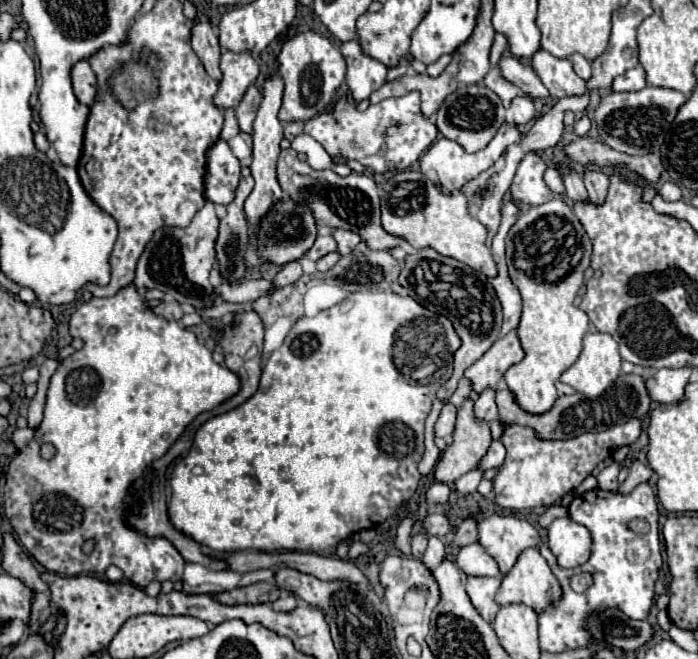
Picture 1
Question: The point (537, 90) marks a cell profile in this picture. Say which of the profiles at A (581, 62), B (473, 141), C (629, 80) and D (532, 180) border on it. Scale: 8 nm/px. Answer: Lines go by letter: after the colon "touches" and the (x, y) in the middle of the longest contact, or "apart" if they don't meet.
A: apart
B: touches (530, 97)
C: apart
D: apart

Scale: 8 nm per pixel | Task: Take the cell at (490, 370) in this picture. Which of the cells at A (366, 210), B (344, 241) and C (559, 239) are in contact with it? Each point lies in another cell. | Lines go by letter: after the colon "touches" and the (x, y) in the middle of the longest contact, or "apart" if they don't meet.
A: apart
B: apart
C: touches (520, 360)

